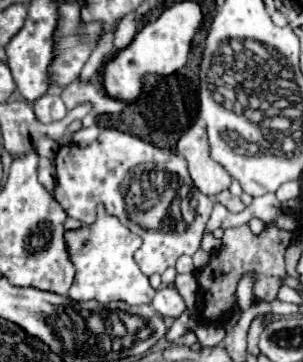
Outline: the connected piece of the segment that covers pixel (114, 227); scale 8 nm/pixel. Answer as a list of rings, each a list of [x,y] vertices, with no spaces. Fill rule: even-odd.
[[[104,209],[98,211],[98,217],[92,225],[84,225],[74,231],[64,233],[68,257],[76,269],[74,283],[70,287],[70,299],[74,301],[98,301],[112,303],[124,301],[128,305],[150,305],[154,289],[150,287],[148,277],[140,271],[134,261],[134,253],[142,245],[140,237],[132,233],[126,225],[120,223],[116,215],[108,215]]]

